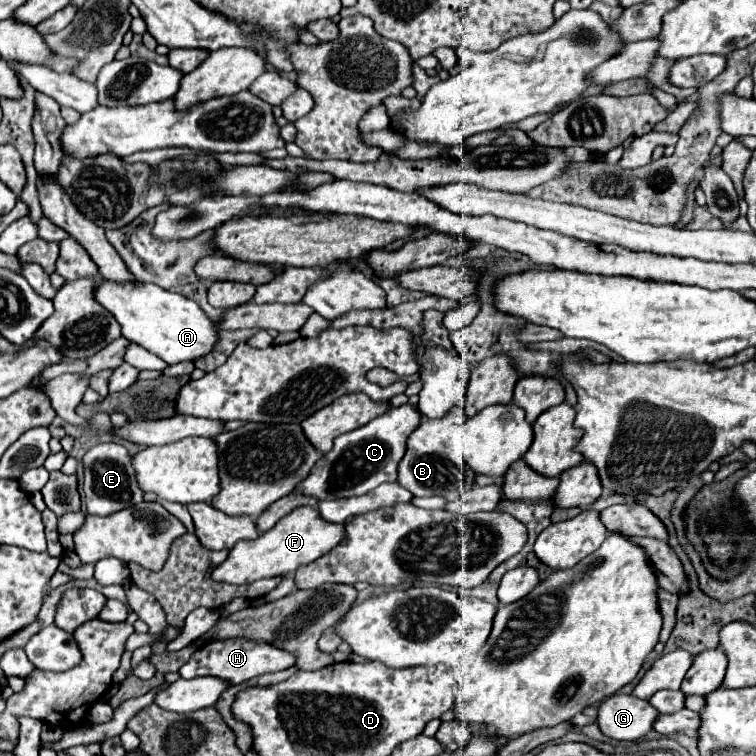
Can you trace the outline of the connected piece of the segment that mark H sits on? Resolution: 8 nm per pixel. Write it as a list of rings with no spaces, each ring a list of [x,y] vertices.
[[[226,638],[226,640],[214,640],[198,648],[188,664],[180,668],[182,678],[198,678],[198,676],[214,676],[220,678],[228,684],[242,684],[254,676],[268,674],[268,672],[278,672],[294,666],[296,658],[292,652],[276,648],[268,642],[254,642],[250,638]]]

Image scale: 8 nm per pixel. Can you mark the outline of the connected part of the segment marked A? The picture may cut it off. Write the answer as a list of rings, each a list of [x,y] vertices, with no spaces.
[[[100,280],[100,288],[96,288],[96,300],[114,314],[126,340],[154,352],[170,366],[204,358],[220,340],[216,322],[212,322],[194,300],[170,290],[162,290],[156,284],[116,284]]]

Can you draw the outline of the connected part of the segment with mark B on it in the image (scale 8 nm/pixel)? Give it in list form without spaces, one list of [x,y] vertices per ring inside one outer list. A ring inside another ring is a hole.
[[[454,406],[454,410],[440,420],[422,420],[422,424],[410,434],[406,456],[402,458],[398,468],[400,486],[410,490],[414,496],[442,496],[448,502],[456,500],[462,492],[470,490],[474,486],[476,474],[472,474],[472,470],[468,470],[466,464],[452,462],[448,452],[450,448],[446,446],[452,428],[462,426],[464,422],[466,422],[466,414],[458,406]]]

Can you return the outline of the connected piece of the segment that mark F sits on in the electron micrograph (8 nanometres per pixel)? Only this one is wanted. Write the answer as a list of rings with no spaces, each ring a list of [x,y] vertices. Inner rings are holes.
[[[300,506],[292,510],[288,516],[284,516],[272,530],[260,534],[256,540],[236,542],[226,562],[222,562],[212,570],[212,578],[228,584],[250,584],[262,578],[286,576],[294,572],[300,564],[310,564],[312,560],[318,560],[322,554],[336,548],[344,538],[346,538],[344,524],[324,522],[324,518],[320,518],[316,508]]]

